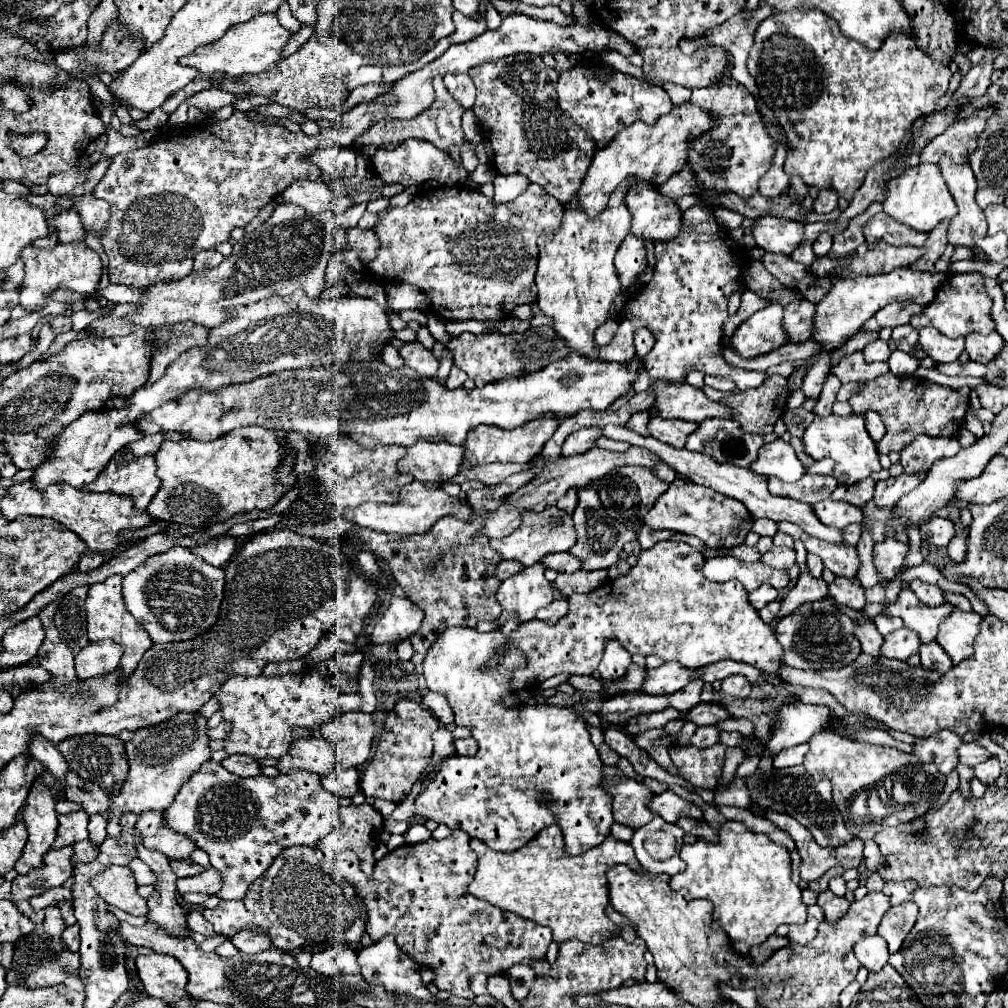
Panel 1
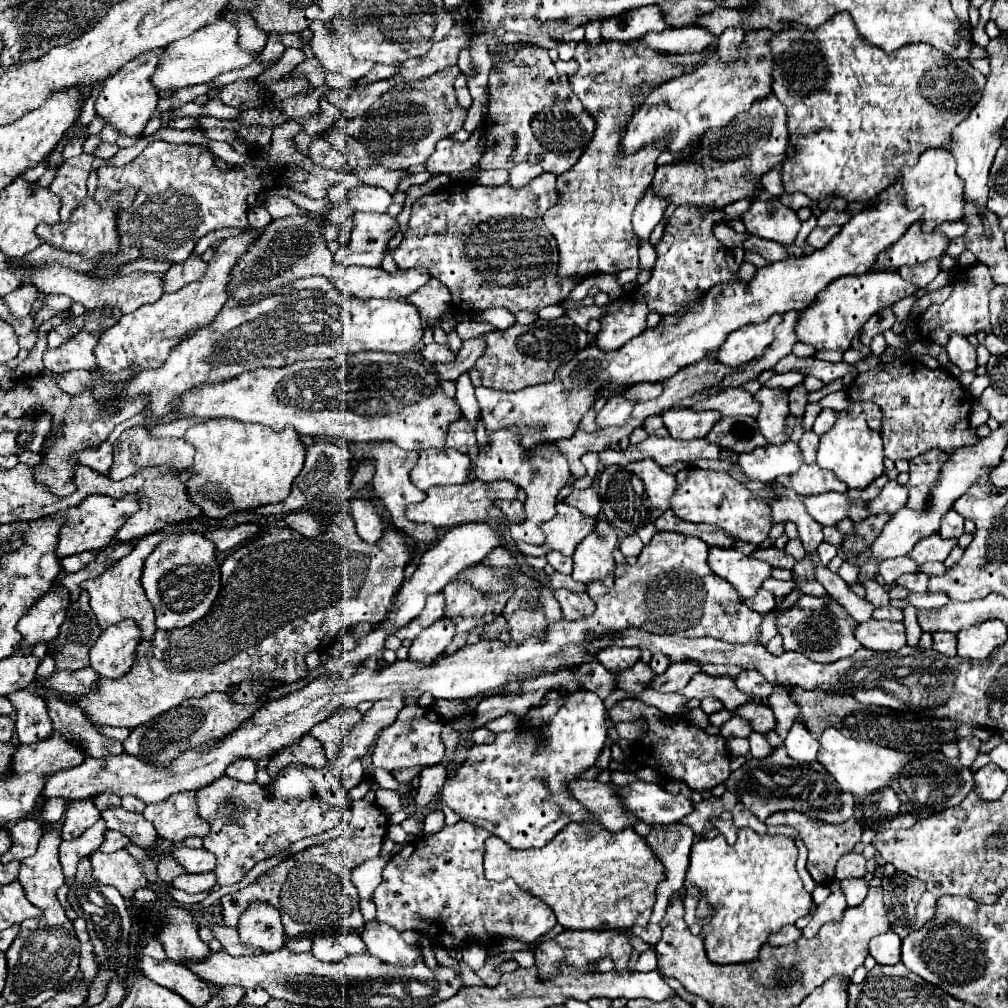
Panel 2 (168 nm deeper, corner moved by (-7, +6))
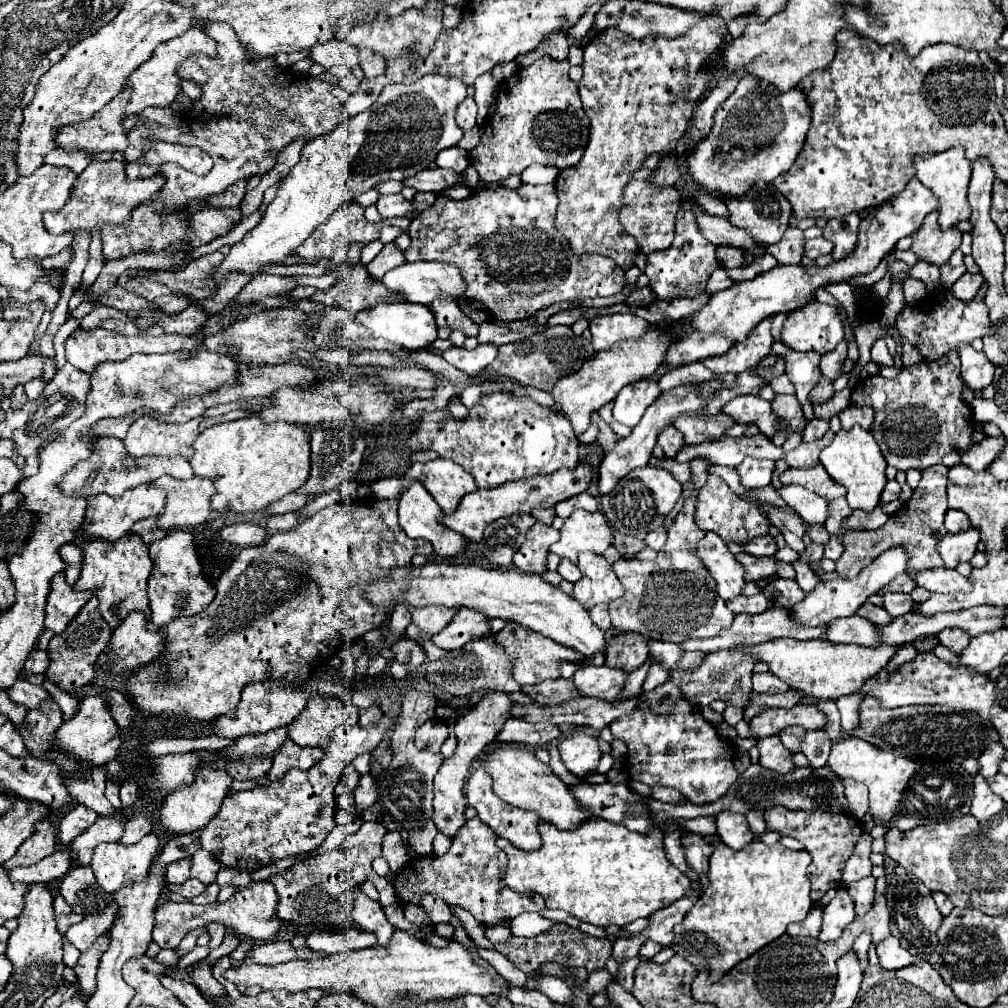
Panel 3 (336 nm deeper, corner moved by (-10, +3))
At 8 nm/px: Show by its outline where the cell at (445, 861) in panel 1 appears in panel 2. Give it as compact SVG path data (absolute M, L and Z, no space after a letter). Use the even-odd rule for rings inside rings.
M458 821L456 825L444 827L434 835L422 835L408 841L400 853L392 855L392 859L382 871L382 883L376 887L372 895L372 901L378 909L378 923L394 923L392 927L396 927L400 932L413 929L420 933L428 933L426 923L436 923L442 929L442 933L448 933L452 937L450 941L440 939L440 945L446 949L464 949L474 943L490 947L494 939L502 937L510 937L522 943L538 941L546 931L550 931L556 925L556 917L546 903L538 901L536 897L530 897L530 893L520 893L522 889L516 889L518 885L514 881L496 883L484 877L482 855L484 841L488 837L490 833L486 833L486 829L470 825L466 821Z

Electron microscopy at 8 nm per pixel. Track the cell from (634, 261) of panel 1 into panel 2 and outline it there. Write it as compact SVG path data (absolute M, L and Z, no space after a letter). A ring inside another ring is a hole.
M650 189L646 191L646 197L642 197L642 201L638 203L638 209L634 211L634 217L632 217L634 233L640 243L648 243L650 233L660 223L666 207L668 207L666 201L658 201L658 197L654 197L654 193L650 193Z

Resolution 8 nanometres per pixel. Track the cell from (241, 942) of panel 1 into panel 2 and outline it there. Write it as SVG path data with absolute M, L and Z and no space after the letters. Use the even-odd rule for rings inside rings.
M254 903L246 913L242 913L238 933L242 945L260 951L278 951L284 945L280 913L266 903Z

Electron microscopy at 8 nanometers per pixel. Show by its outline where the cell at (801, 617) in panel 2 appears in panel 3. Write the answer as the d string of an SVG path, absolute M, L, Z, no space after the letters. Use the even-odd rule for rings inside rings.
M767 608L763 614L735 614L733 618L733 624L727 628L727 630L721 630L721 634L717 634L717 638L705 638L705 640L685 640L681 642L679 646L681 648L687 648L687 650L703 650L703 652L715 652L715 650L733 650L737 648L737 644L761 644L761 640L773 640L773 638L797 638L797 640L813 640L813 638L823 638L825 634L825 626L821 628L801 628L801 626L795 626L791 620L789 620L789 612L785 608ZM705 642L709 642L709 646L705 646Z

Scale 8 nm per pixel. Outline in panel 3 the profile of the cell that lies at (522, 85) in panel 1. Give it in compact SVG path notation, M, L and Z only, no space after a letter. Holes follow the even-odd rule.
M551 56L539 58L529 68L523 68L523 76L515 76L517 82L507 82L497 92L497 106L495 114L489 120L489 128L493 136L481 136L477 148L469 152L471 166L477 170L483 182L499 182L513 174L521 174L533 162L551 164L559 170L565 170L577 164L583 156L585 144L589 140L589 118L581 106L577 84L569 78L569 62L567 60L553 60Z

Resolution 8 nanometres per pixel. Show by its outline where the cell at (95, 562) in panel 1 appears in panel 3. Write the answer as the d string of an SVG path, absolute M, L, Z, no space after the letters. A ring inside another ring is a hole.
M63 544L59 550L63 562L65 562L65 576L69 584L75 584L81 572L81 550L75 544Z

